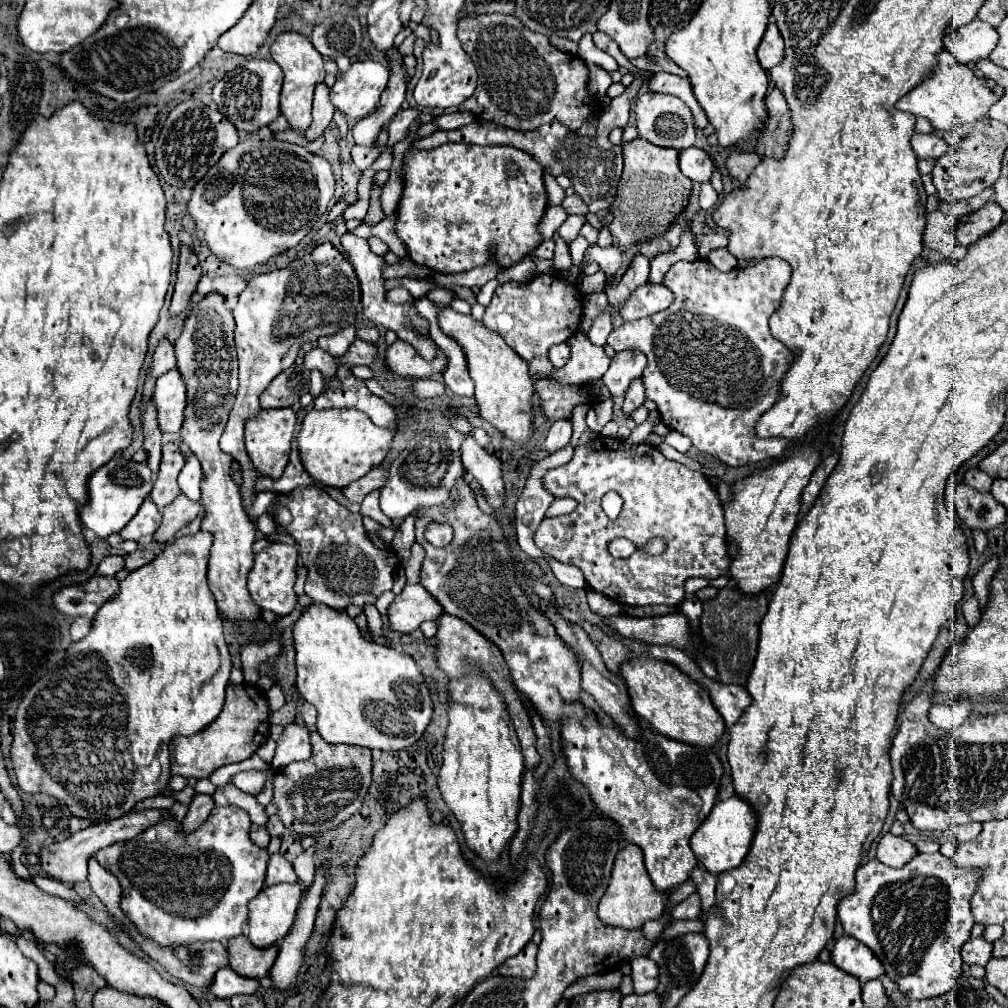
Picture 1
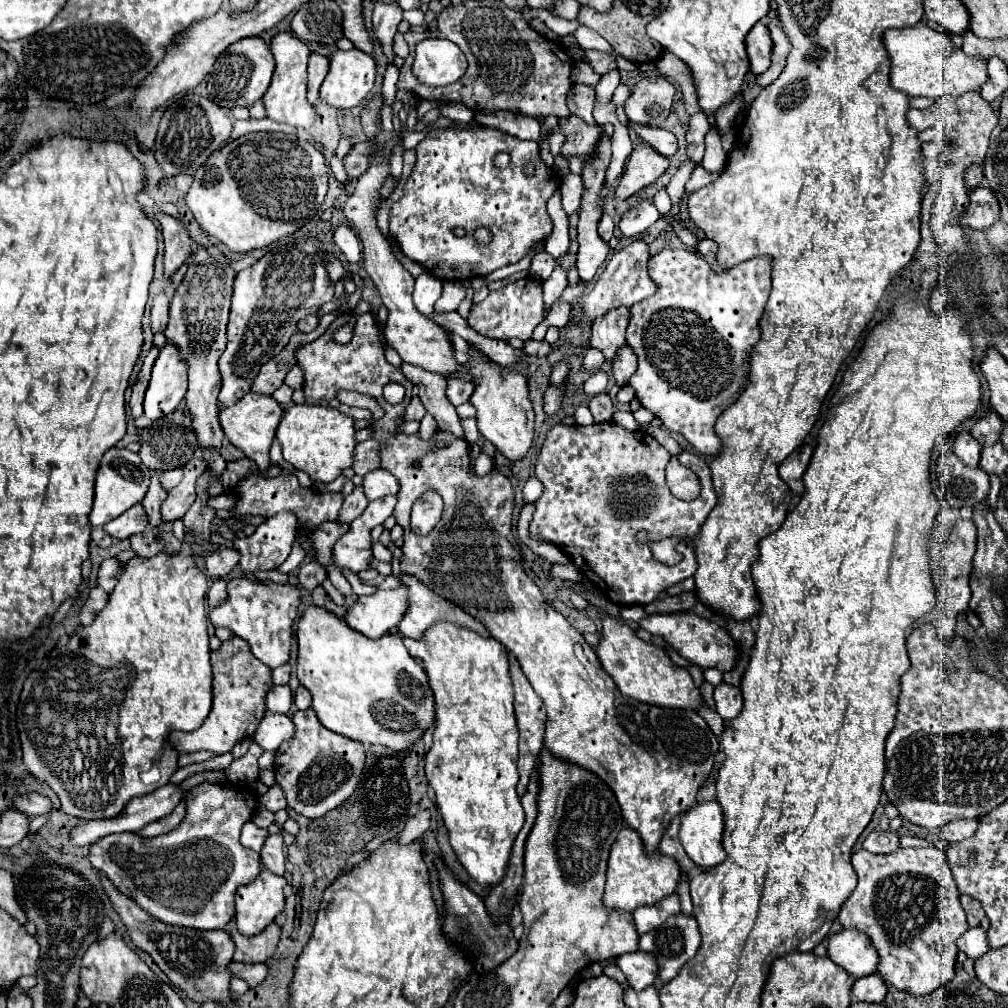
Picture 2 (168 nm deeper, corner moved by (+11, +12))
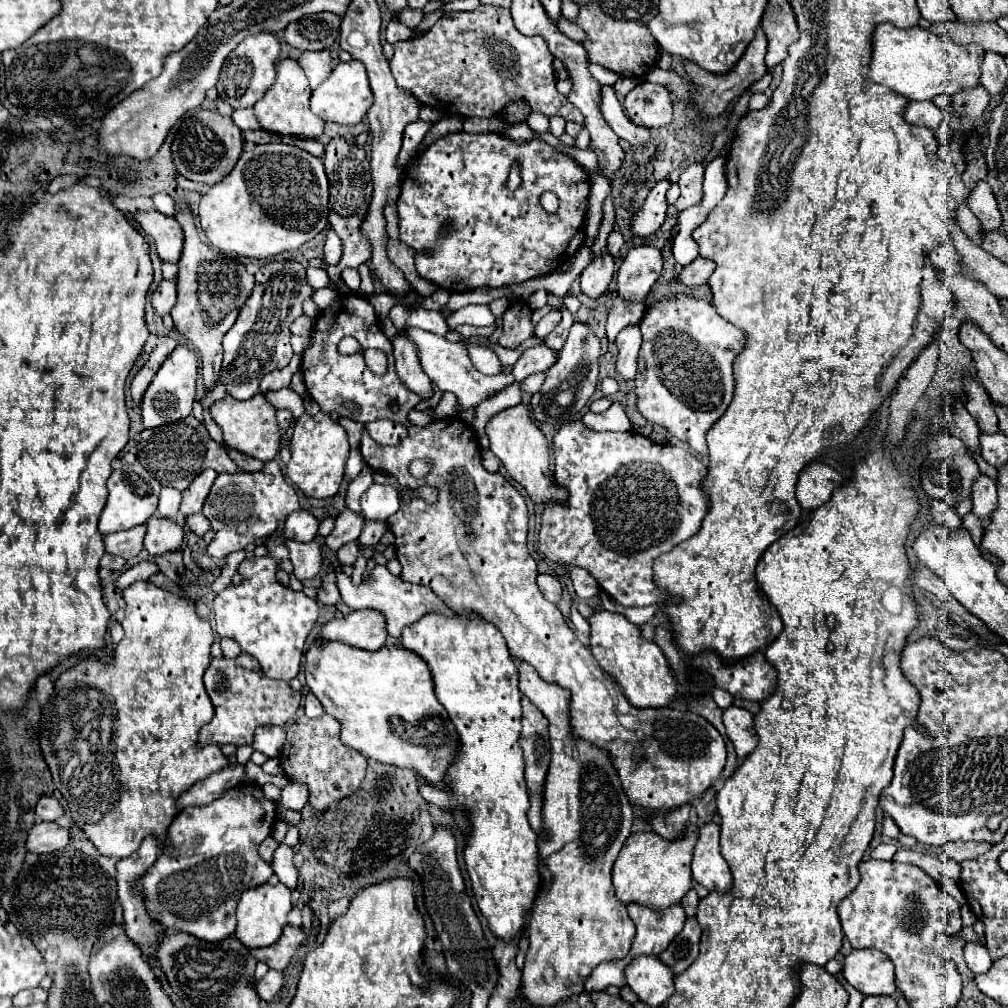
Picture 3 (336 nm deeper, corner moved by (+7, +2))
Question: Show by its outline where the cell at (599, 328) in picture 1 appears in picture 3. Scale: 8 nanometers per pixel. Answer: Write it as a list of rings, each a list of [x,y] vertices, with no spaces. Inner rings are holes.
[[[637,245],[629,250],[617,272],[617,292],[627,300],[645,300],[663,269],[661,250]]]

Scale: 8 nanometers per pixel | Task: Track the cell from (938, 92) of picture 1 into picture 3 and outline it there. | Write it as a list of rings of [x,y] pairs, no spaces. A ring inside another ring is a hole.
[[[877,24],[873,32],[871,80],[903,94],[909,100],[935,100],[939,94],[955,94],[963,88],[979,84],[981,46],[957,46],[949,36],[935,36],[919,26],[897,28],[893,24]]]

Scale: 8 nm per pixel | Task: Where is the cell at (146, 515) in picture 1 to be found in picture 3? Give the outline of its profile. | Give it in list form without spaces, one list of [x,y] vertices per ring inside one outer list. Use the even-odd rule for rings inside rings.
[[[135,526],[133,530],[109,534],[105,536],[105,550],[113,556],[133,558],[143,550],[143,536],[145,536],[145,526]]]

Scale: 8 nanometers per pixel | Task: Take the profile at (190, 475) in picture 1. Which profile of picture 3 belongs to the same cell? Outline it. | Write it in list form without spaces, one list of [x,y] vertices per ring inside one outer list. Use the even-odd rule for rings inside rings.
[[[163,488],[159,496],[159,506],[157,506],[157,518],[169,518],[173,520],[175,514],[179,512],[181,504],[181,492],[175,488]]]

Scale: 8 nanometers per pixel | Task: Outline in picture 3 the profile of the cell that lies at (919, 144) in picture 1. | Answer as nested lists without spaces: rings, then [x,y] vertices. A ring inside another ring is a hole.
[[[909,102],[905,110],[905,120],[909,124],[919,124],[937,130],[943,122],[943,112],[933,102]]]

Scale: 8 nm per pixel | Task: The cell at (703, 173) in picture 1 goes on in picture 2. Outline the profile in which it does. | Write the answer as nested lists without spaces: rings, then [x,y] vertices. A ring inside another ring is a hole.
[[[631,124],[633,130],[639,134],[639,138],[643,142],[647,142],[649,146],[657,148],[659,154],[671,158],[675,152],[677,152],[677,138],[663,130],[663,128],[651,128],[651,126],[643,126],[643,124]]]

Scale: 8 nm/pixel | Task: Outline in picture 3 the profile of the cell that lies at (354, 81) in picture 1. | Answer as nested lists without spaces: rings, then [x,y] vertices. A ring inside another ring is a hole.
[[[351,60],[351,62],[339,62],[331,76],[321,82],[321,86],[317,86],[311,94],[311,110],[313,114],[317,114],[319,118],[327,120],[327,122],[335,122],[335,124],[357,124],[363,120],[363,116],[367,114],[367,110],[373,104],[373,92],[369,88],[369,78],[365,72],[365,66],[361,66],[361,62]]]

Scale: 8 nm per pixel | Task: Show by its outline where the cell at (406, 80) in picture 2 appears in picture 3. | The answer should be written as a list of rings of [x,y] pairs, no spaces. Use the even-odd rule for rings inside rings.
[[[481,4],[471,12],[445,14],[425,34],[395,42],[393,48],[391,72],[397,86],[409,90],[421,104],[439,108],[441,114],[489,118],[501,114],[509,102],[527,100],[535,112],[584,123],[581,112],[555,88],[553,54],[545,40],[521,36],[507,8]]]

